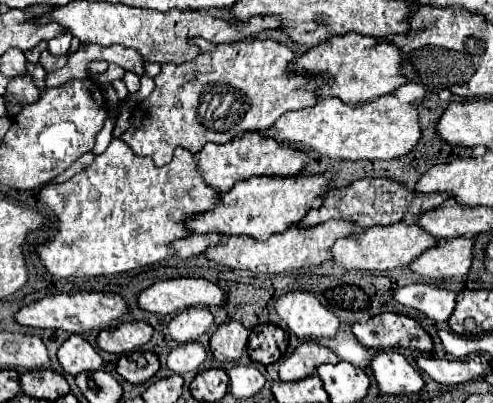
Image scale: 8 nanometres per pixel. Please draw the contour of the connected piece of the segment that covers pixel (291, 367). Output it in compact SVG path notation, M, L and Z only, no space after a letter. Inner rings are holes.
M303 342L299 348L295 348L291 356L287 356L279 364L279 378L285 382L303 380L307 376L313 376L321 364L333 364L333 362L337 362L333 350L317 342Z

